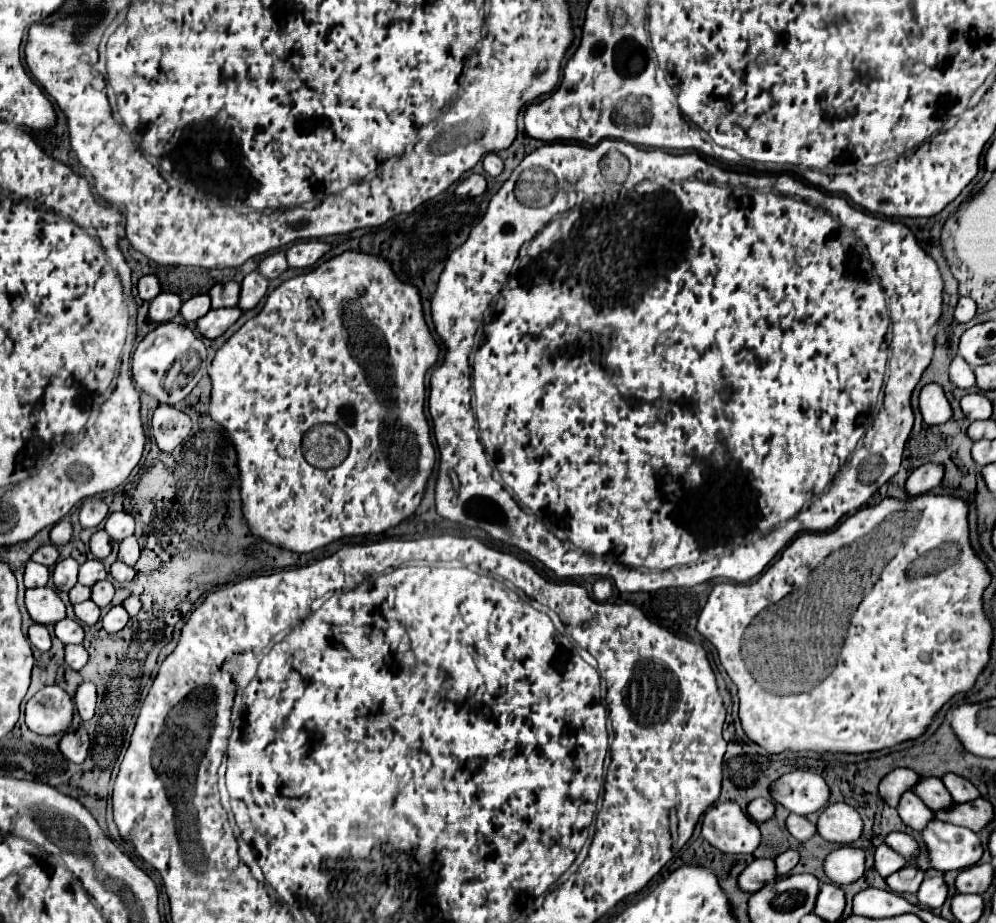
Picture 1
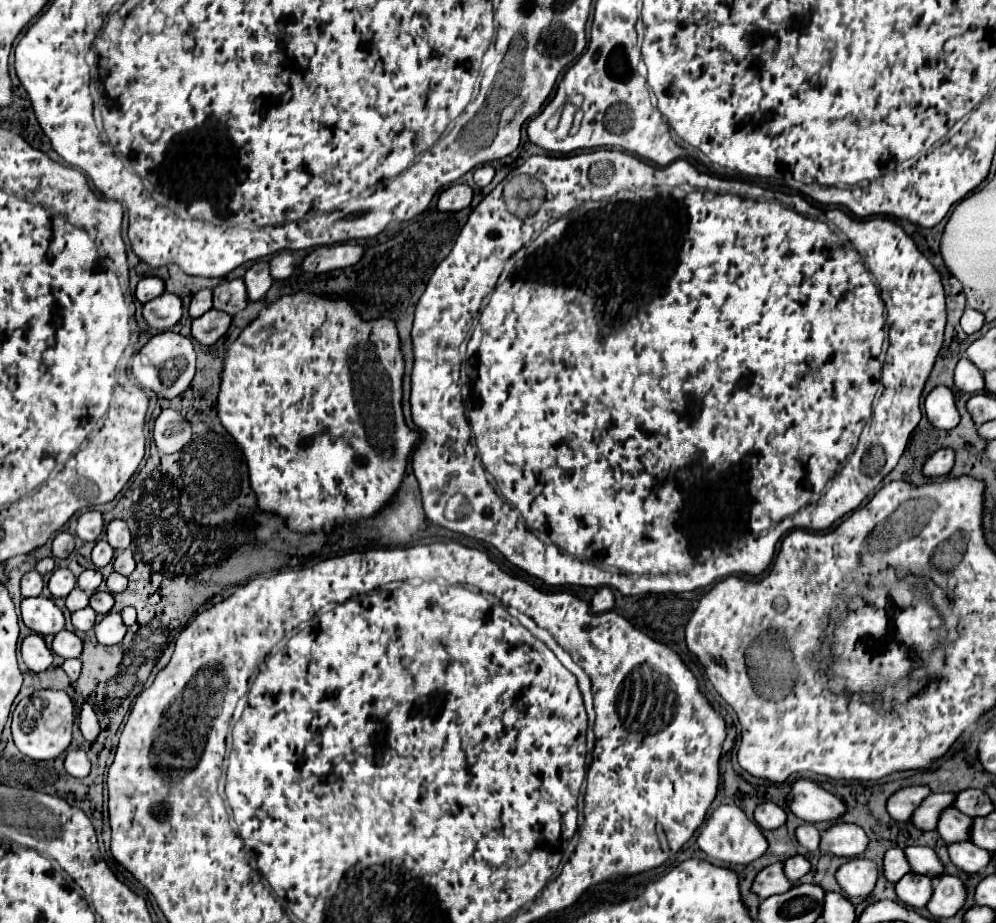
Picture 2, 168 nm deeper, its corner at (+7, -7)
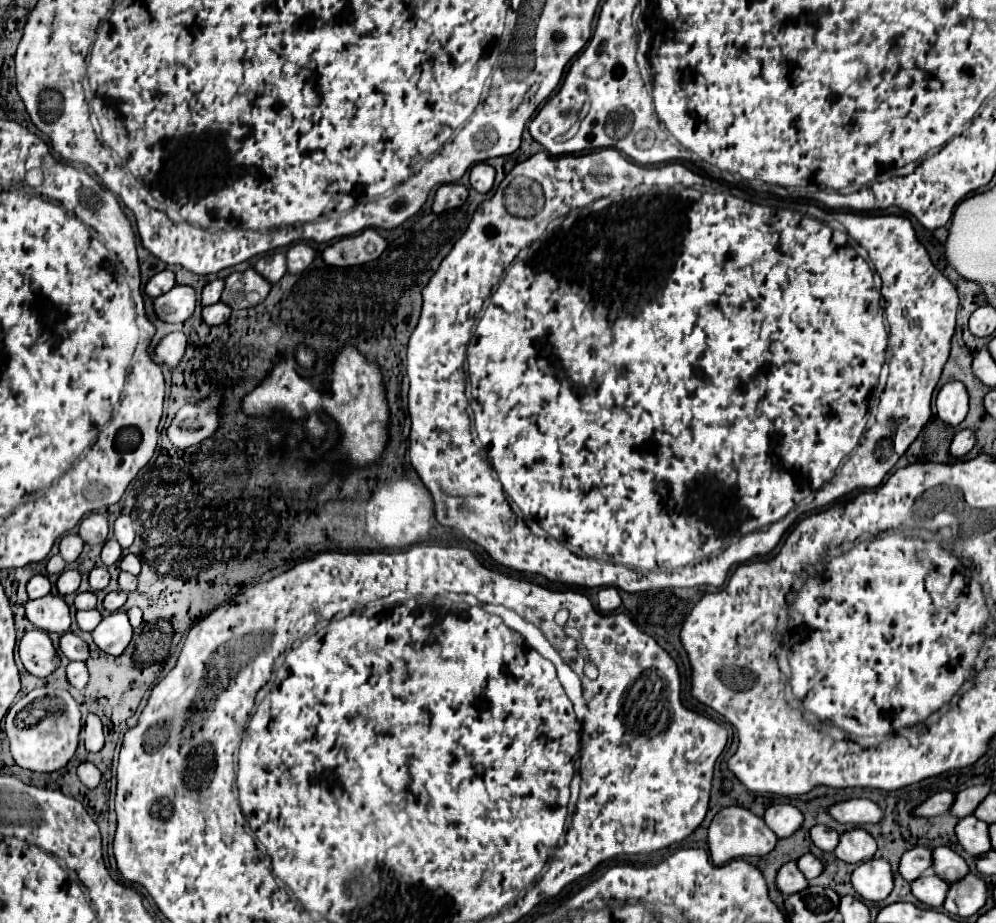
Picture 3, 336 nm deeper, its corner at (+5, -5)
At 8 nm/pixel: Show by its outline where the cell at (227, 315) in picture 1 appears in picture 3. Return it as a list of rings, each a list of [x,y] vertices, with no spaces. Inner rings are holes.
[[[216,302],[212,306],[204,306],[202,308],[202,318],[208,326],[218,326],[224,324],[230,318],[230,306],[226,306],[224,302]]]

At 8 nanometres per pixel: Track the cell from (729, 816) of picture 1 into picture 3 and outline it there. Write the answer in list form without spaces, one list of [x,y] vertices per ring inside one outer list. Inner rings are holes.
[[[728,806],[722,808],[710,828],[708,828],[708,846],[710,846],[710,856],[714,864],[722,866],[734,858],[746,858],[746,856],[764,856],[774,850],[778,838],[776,834],[766,826],[766,822],[758,816],[754,816],[750,810],[740,808],[740,806]]]

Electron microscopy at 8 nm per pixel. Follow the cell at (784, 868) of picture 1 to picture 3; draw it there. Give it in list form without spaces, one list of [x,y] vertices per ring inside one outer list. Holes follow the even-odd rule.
[[[804,854],[804,856],[798,860],[798,868],[800,868],[802,874],[810,880],[810,878],[816,878],[816,876],[822,874],[824,864],[822,864],[814,854]]]

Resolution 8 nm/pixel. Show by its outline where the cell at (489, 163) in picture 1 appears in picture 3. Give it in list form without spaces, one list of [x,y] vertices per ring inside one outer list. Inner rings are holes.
[[[484,162],[474,164],[470,170],[470,184],[480,194],[490,192],[492,184],[494,184],[494,168],[490,164],[484,164]]]

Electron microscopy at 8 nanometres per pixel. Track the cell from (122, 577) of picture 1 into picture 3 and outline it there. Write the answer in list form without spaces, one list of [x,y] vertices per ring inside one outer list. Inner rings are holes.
[[[120,572],[118,582],[120,582],[120,590],[126,590],[126,592],[132,592],[138,588],[138,578],[128,574],[128,572]]]

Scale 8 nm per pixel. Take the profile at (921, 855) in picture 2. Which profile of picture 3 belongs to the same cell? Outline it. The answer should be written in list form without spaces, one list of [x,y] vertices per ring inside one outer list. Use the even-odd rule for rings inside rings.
[[[934,848],[934,872],[946,880],[948,884],[954,884],[962,880],[970,872],[968,864],[960,854],[956,854],[950,848]]]

